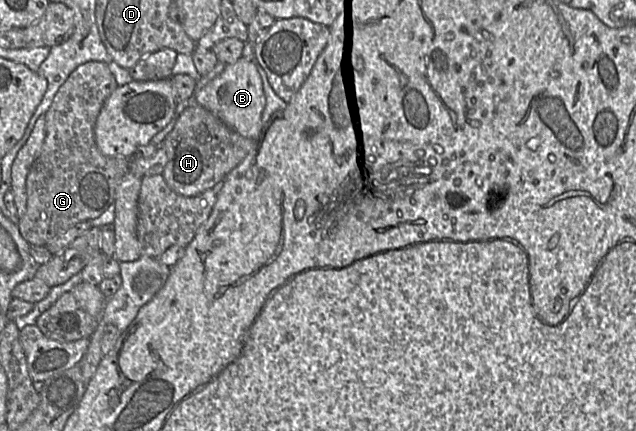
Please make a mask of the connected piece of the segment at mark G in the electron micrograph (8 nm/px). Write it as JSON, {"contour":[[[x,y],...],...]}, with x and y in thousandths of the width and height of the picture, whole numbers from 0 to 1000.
{"contour":[[[143,142],[123,153],[86,218],[71,265],[72,316],[66,348],[41,418],[41,492],[27,520],[31,543],[49,571],[72,571],[118,520],[156,503],[179,471],[182,434],[203,397],[204,369],[159,355],[151,336],[148,292],[164,237],[184,202],[171,153],[162,144]]]}

